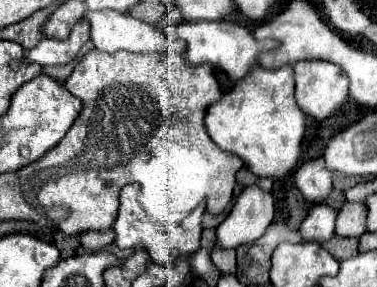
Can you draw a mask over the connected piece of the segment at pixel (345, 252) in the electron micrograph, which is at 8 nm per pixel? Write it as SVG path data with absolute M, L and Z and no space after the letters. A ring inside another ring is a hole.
M335 235L335 237L331 237L323 247L325 249L329 249L329 253L333 255L333 257L337 257L337 261L341 263L341 261L345 261L345 259L349 259L349 257L353 257L353 255L357 255L359 251L357 251L357 239L345 239L345 237L339 237L339 235Z

